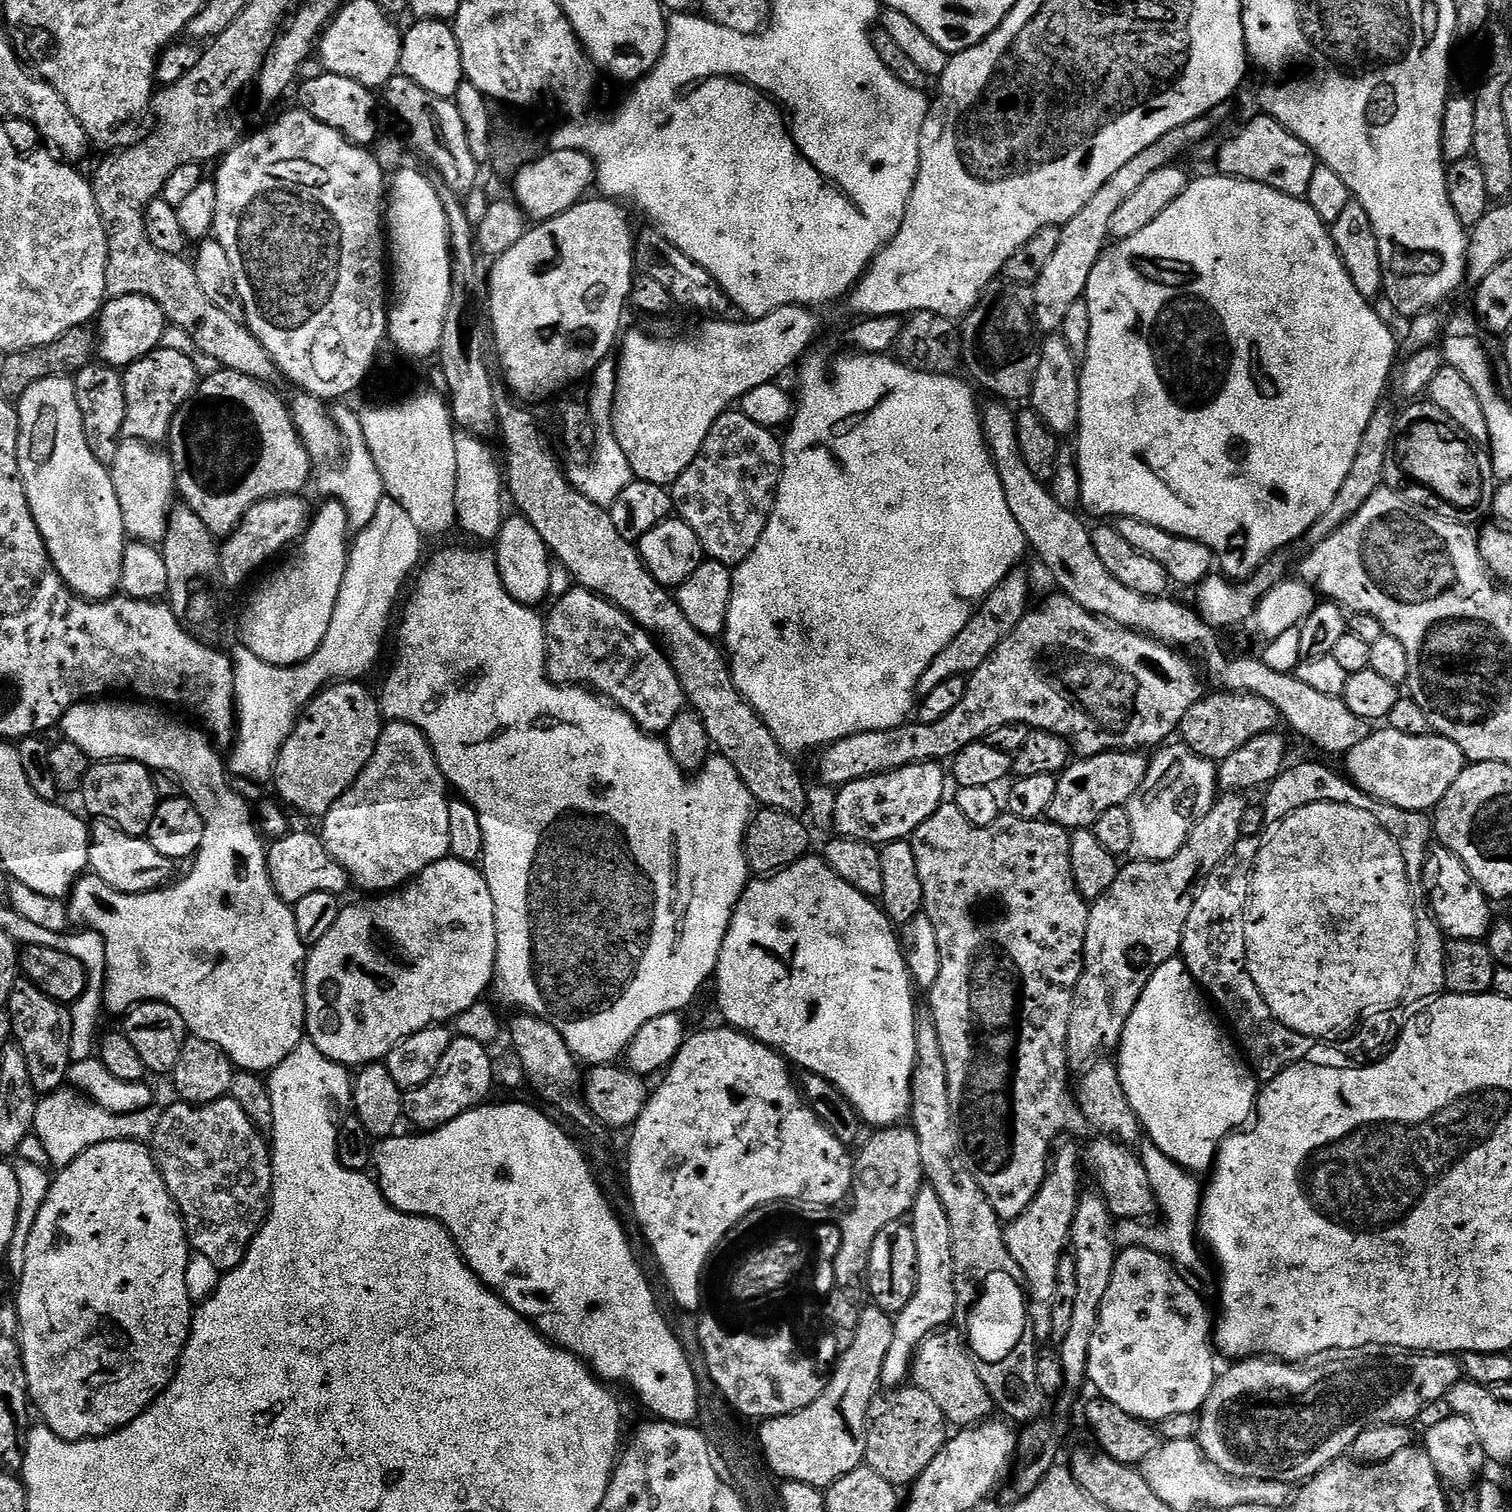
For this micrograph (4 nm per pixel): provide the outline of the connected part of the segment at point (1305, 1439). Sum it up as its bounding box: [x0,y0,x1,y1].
[1198,1346,1462,1486]

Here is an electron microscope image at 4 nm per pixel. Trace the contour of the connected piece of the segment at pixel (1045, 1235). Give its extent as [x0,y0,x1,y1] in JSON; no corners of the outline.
[1003,1144,1082,1342]

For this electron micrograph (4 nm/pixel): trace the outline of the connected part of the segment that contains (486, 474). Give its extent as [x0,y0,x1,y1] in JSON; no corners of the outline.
[454,433,504,541]

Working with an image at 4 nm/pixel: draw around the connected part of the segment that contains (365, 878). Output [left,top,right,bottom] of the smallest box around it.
[318,722,450,894]

